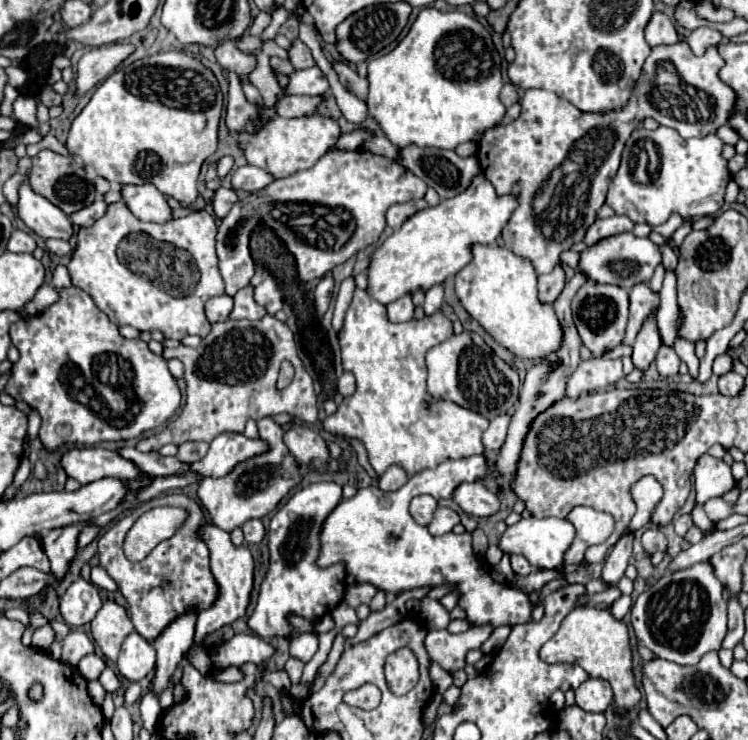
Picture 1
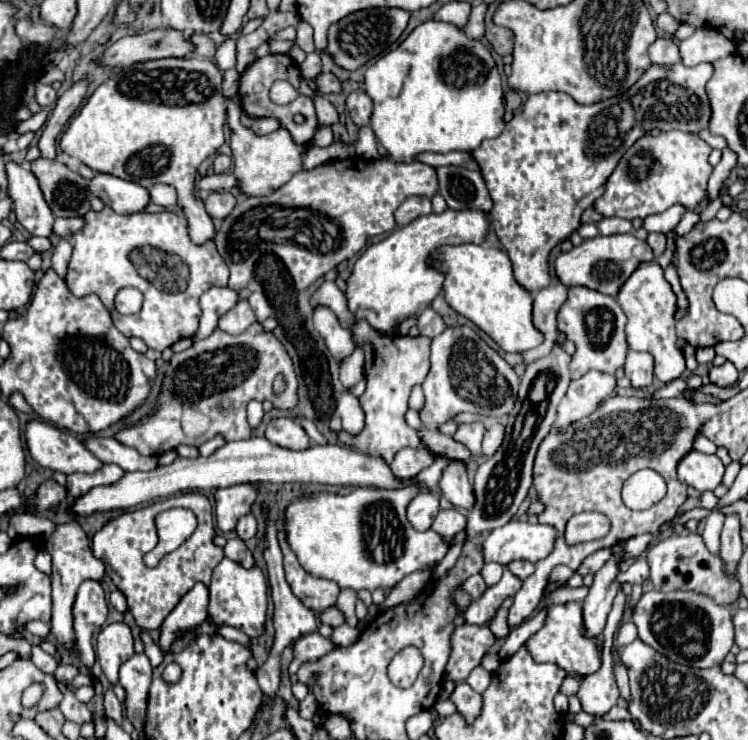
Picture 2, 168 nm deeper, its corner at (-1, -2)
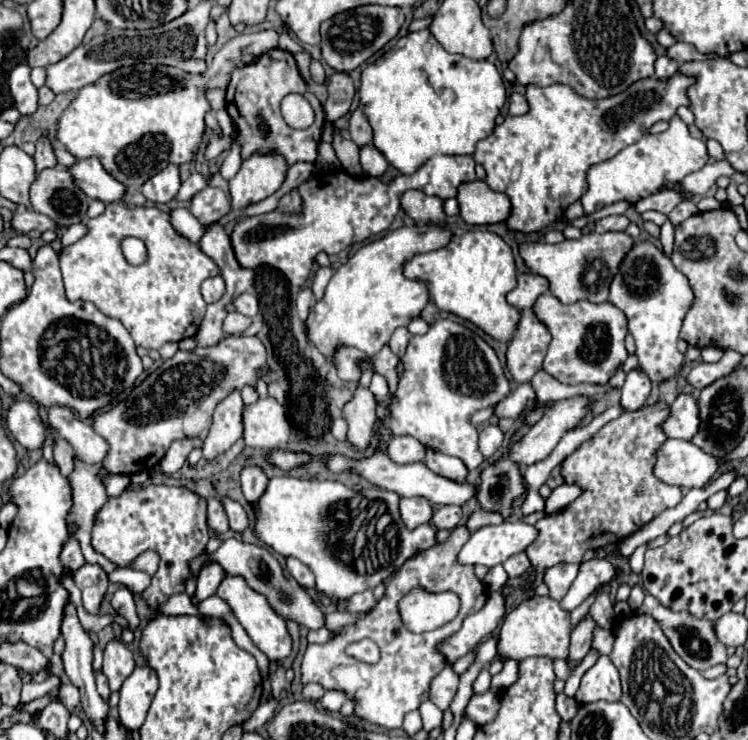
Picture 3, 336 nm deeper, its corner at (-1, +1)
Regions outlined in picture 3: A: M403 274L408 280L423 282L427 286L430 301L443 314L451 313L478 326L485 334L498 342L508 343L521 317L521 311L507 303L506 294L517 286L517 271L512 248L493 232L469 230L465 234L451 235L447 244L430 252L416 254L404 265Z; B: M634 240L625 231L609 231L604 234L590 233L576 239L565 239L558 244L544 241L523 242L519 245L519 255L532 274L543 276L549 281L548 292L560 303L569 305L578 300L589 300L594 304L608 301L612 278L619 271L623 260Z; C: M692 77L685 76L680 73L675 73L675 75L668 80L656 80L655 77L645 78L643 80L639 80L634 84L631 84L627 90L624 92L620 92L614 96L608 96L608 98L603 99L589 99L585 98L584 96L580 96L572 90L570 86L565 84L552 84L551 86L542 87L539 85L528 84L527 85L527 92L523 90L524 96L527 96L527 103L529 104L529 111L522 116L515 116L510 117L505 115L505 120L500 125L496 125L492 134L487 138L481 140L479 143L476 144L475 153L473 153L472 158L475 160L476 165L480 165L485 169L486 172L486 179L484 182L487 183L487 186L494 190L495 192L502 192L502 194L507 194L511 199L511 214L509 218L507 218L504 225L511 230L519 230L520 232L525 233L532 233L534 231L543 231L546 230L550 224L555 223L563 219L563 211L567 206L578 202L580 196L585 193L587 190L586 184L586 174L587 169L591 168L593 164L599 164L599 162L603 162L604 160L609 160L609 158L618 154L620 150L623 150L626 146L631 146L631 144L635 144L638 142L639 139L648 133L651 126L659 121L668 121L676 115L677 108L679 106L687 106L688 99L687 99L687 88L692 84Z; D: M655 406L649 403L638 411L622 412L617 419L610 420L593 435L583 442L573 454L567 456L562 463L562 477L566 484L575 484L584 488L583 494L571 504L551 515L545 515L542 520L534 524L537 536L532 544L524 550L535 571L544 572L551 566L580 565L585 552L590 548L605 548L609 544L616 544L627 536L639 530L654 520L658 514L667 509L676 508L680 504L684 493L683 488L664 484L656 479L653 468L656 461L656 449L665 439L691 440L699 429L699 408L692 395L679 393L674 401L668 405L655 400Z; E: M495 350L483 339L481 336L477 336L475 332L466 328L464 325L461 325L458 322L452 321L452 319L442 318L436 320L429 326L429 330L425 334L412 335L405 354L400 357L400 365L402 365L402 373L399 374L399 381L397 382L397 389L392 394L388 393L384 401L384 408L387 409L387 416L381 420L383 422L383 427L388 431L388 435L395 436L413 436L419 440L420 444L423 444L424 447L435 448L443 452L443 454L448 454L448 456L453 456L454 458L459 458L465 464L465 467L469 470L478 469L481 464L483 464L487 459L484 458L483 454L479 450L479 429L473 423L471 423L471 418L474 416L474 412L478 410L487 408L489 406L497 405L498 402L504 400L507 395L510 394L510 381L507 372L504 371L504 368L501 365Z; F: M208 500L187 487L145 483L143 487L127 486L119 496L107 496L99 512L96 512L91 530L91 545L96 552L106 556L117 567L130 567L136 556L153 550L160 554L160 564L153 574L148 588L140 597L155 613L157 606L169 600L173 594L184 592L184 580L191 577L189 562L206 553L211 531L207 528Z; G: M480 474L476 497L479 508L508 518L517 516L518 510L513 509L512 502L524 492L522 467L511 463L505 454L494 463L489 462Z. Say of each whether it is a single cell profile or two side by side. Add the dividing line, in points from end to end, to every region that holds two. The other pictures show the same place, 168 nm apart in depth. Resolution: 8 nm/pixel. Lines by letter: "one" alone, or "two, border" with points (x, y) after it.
A: one
B: one
C: one
D: two, border (670, 405), (666, 417), (660, 424), (662, 431), (668, 438)
E: one
F: one
G: one

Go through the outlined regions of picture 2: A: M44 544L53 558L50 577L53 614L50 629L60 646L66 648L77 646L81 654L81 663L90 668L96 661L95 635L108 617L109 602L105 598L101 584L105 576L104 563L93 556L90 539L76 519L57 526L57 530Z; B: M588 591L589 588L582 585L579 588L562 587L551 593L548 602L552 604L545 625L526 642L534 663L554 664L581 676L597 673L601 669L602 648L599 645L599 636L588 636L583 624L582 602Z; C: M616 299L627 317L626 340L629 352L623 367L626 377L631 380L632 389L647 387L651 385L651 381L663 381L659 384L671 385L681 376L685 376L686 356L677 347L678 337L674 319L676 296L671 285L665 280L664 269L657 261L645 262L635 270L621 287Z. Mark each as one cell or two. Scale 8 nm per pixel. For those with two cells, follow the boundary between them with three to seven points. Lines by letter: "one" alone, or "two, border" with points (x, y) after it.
A: two, border (100, 582), (97, 579), (87, 579), (76, 590), (71, 608), (71, 625), (75, 644)
B: two, border (581, 603), (568, 600), (552, 604)
C: two, border (629, 350), (646, 350), (652, 356), (655, 380)

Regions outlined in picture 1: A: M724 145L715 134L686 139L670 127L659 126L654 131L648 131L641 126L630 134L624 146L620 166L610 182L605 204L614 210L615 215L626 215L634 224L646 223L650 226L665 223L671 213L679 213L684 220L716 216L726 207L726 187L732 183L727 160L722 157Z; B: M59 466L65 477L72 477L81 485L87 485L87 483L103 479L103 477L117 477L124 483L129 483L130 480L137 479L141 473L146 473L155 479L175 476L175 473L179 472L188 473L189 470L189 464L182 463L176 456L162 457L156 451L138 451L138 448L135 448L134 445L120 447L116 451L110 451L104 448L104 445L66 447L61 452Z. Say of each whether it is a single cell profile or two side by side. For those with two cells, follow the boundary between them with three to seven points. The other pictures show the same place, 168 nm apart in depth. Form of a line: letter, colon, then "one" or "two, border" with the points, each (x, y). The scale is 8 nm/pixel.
A: one
B: two, border (115, 452), (130, 460), (142, 472)

